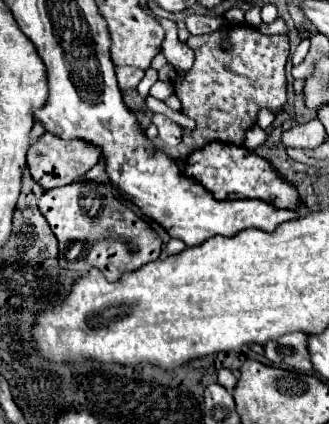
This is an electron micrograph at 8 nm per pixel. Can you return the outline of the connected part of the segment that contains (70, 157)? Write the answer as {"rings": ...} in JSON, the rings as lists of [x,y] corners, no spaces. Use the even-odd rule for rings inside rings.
{"rings":[[[46,132],[38,142],[34,142],[28,150],[28,170],[32,178],[44,188],[52,190],[64,186],[66,182],[80,180],[98,160],[100,160],[100,146],[86,142],[86,140],[62,140],[50,132]]]}

